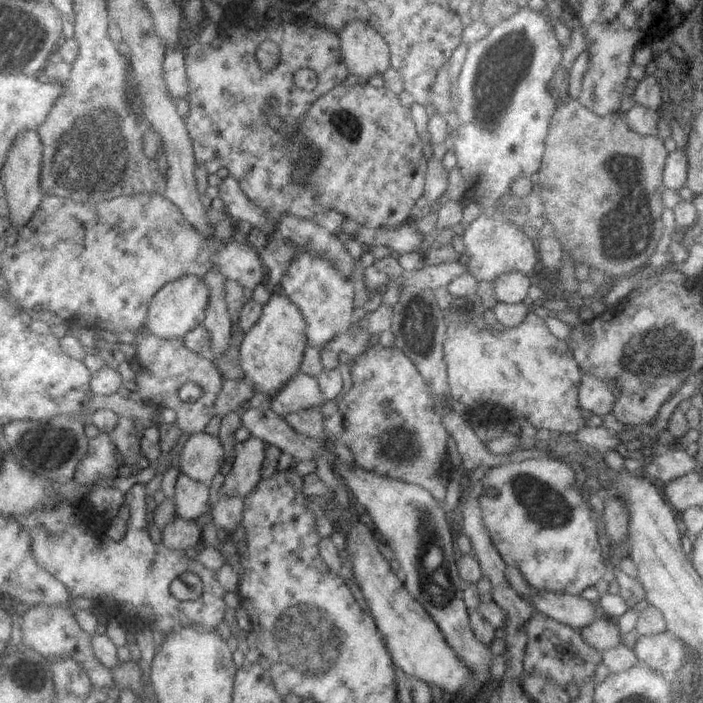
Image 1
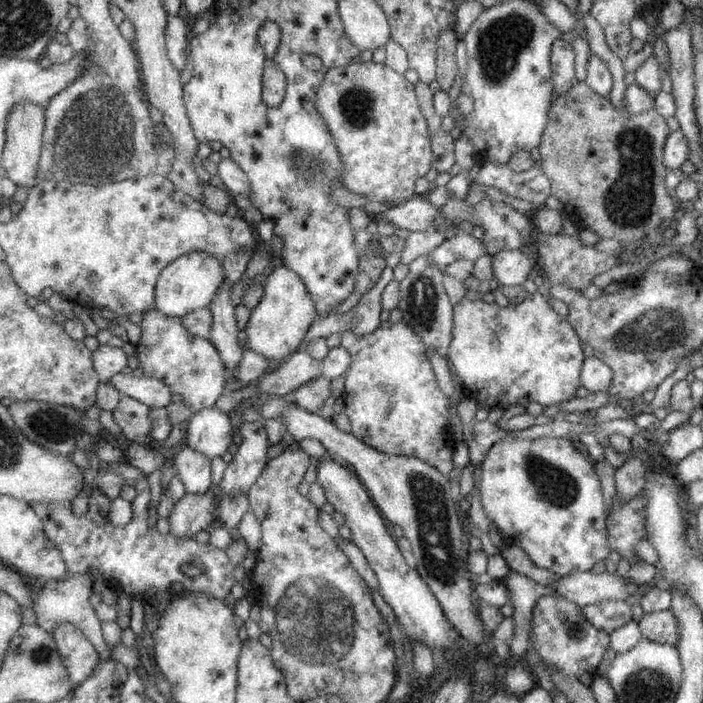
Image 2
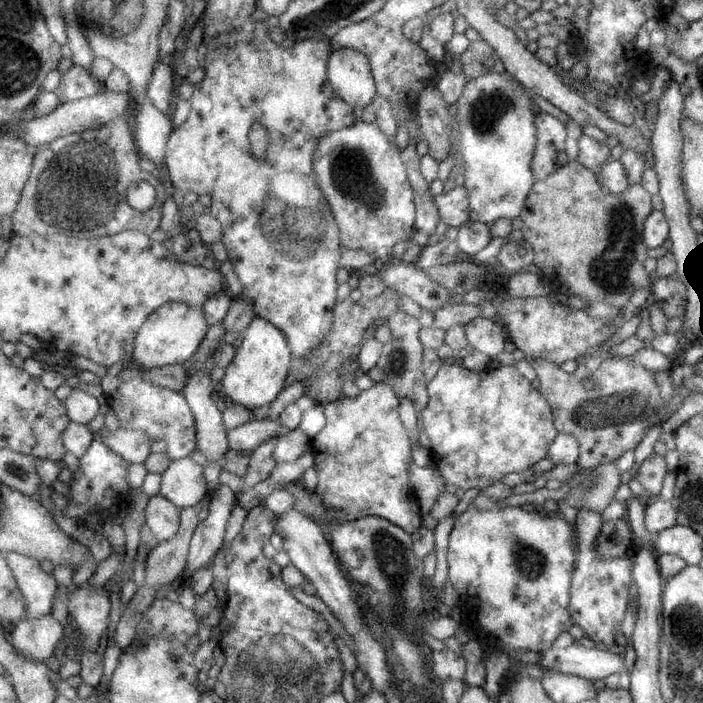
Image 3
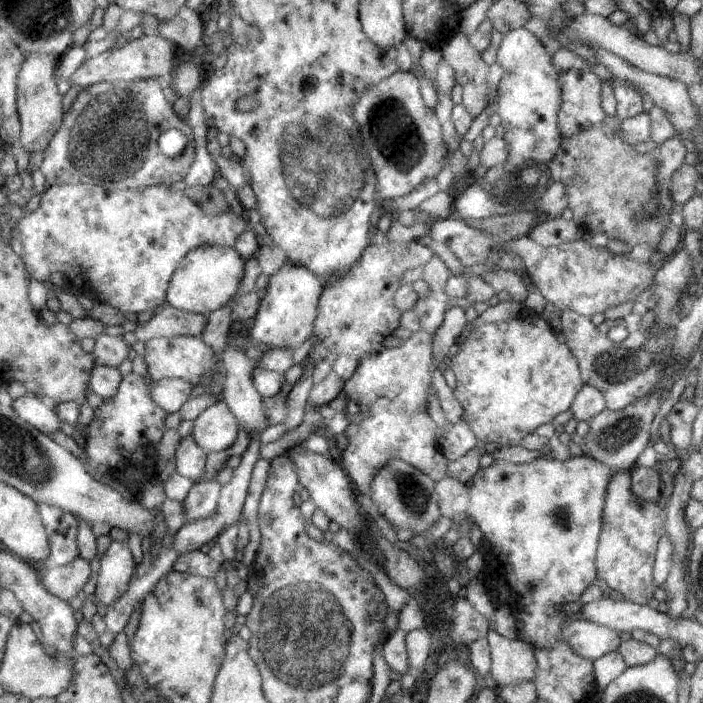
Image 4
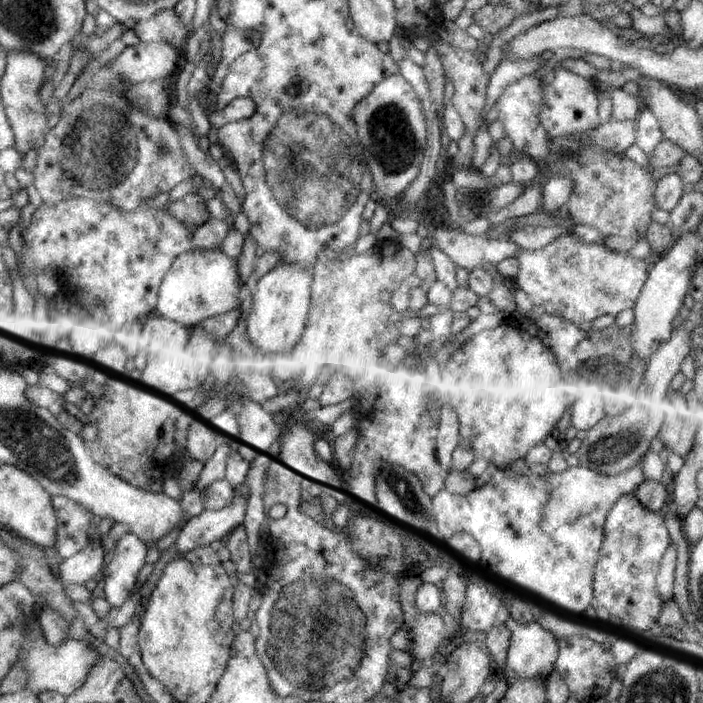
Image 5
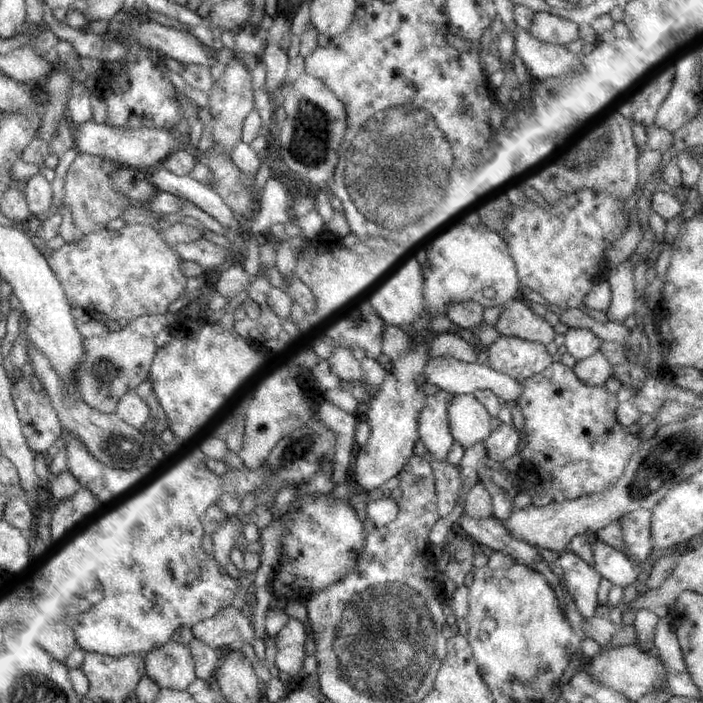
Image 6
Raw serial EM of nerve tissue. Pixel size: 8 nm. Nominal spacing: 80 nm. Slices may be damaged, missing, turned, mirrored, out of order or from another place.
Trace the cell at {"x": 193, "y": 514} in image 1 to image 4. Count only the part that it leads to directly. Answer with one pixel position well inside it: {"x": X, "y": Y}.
{"x": 190, "y": 459}

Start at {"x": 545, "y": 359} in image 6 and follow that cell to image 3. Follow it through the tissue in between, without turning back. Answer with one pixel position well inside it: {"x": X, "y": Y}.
{"x": 161, "y": 414}

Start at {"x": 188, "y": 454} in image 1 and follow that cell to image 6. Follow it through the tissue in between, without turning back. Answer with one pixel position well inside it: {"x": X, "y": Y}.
{"x": 470, "y": 423}

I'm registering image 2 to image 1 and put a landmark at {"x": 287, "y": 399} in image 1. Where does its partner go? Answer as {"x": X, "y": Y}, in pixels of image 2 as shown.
{"x": 293, "y": 378}

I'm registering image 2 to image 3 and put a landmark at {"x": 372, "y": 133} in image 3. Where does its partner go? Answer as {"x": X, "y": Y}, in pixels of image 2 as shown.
{"x": 384, "y": 70}

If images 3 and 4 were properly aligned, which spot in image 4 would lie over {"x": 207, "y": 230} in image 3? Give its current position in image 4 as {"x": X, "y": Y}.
{"x": 239, "y": 178}

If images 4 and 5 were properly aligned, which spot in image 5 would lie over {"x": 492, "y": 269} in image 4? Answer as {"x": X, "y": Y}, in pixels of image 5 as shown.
{"x": 483, "y": 274}

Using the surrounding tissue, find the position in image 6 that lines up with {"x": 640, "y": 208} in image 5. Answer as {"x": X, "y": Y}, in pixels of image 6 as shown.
{"x": 63, "y": 204}

